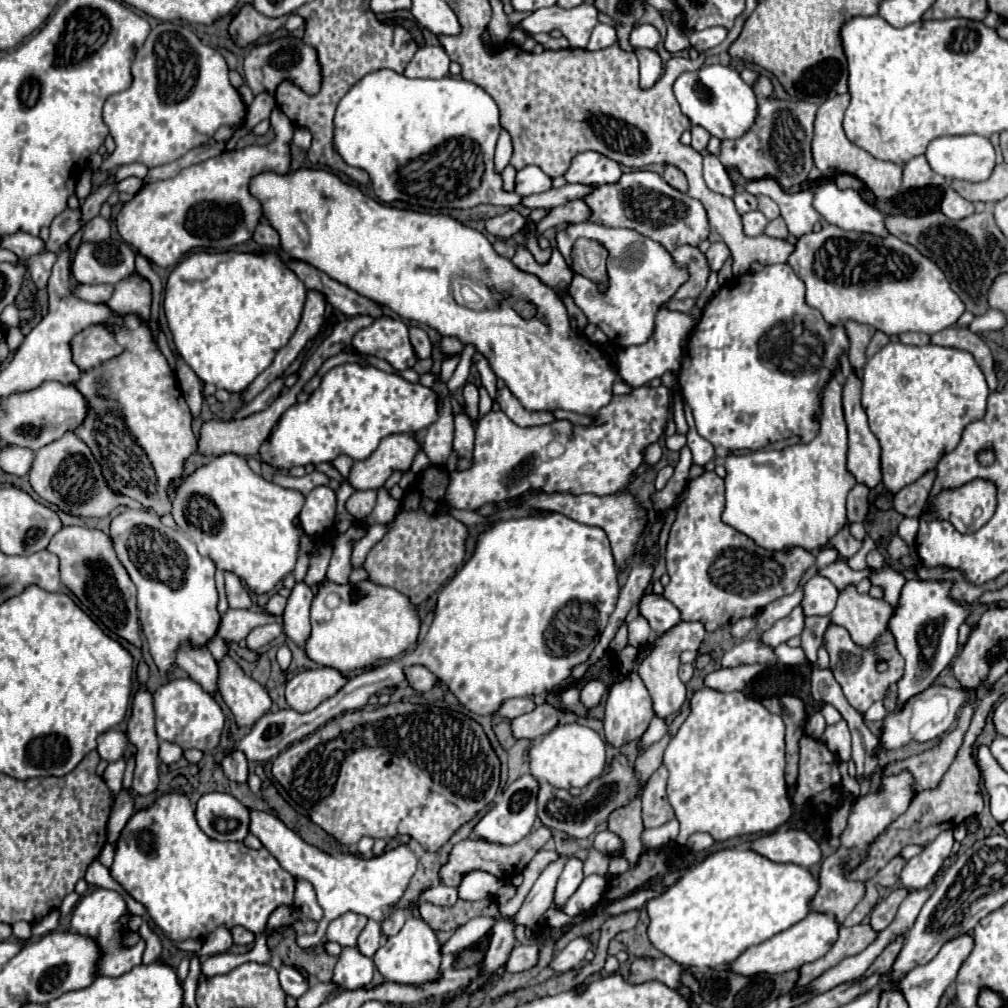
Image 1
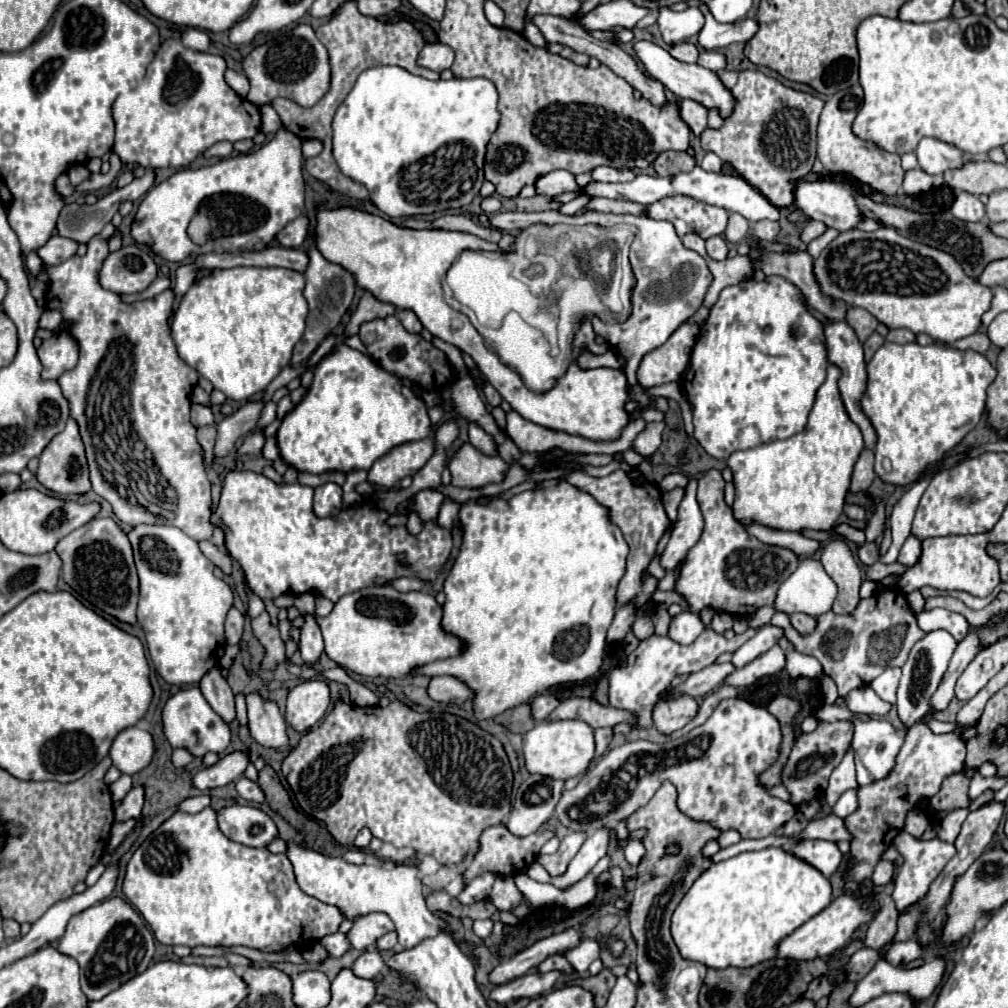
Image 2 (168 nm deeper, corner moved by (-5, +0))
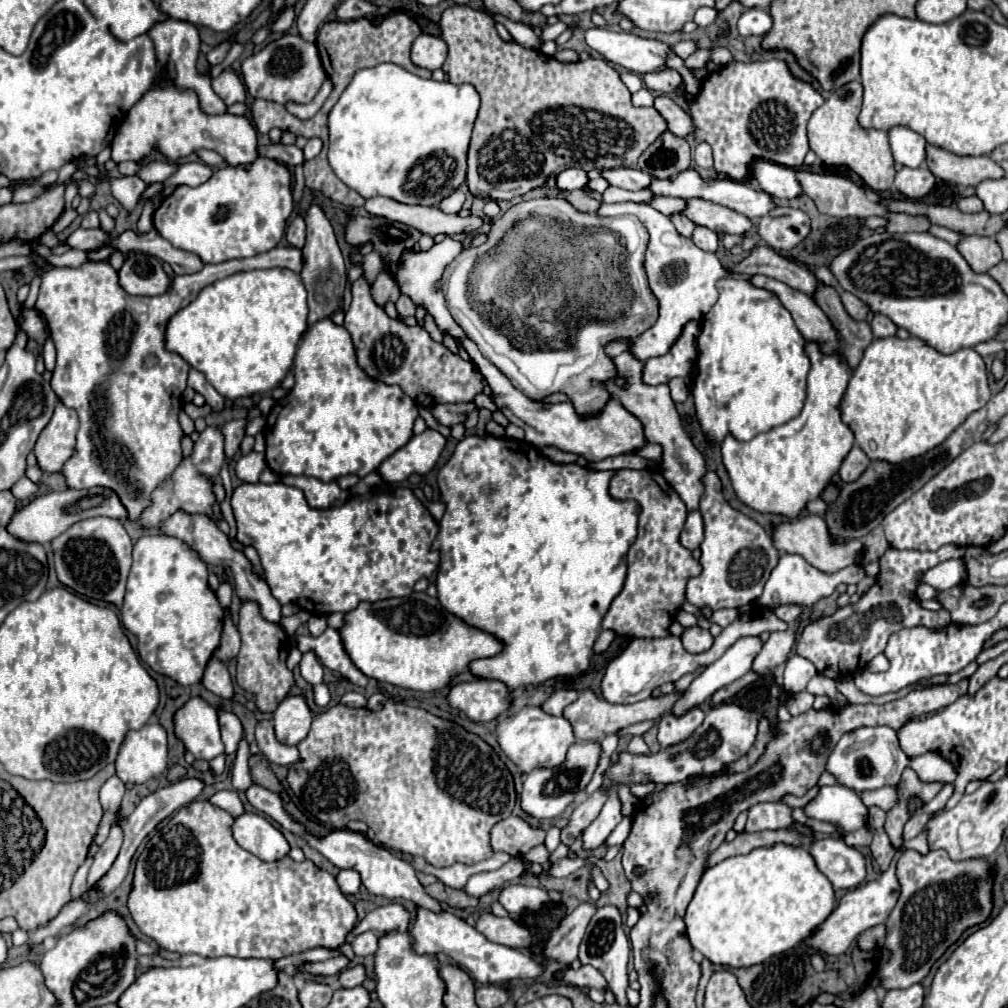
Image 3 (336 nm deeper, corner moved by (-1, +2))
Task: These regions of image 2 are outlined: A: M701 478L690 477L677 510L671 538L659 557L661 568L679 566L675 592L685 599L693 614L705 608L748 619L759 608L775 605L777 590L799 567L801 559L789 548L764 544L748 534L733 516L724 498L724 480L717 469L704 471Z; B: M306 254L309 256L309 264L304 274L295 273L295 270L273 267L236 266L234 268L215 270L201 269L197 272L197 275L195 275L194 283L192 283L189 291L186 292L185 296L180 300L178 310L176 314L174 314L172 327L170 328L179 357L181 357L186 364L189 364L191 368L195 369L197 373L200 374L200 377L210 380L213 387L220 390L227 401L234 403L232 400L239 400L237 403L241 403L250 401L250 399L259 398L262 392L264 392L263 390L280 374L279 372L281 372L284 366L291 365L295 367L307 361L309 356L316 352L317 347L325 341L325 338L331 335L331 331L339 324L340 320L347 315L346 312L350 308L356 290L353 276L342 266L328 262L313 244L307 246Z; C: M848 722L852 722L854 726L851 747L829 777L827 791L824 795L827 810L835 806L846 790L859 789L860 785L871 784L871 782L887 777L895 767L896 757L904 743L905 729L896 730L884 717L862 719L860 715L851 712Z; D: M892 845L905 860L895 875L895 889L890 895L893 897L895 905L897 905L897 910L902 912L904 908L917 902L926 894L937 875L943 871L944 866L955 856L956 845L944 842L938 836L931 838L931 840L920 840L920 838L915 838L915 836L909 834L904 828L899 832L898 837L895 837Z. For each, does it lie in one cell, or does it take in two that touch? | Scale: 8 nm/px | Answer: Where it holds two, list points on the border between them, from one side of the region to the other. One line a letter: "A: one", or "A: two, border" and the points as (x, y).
A: two, border (698, 479), (695, 498), (703, 519), (702, 531), (698, 539), (680, 559), (680, 564)
B: two, border (304, 274), (303, 295), (307, 302), (305, 328), (292, 347), (290, 364)
C: two, border (851, 745), (854, 754), (855, 781), (859, 785)
D: one

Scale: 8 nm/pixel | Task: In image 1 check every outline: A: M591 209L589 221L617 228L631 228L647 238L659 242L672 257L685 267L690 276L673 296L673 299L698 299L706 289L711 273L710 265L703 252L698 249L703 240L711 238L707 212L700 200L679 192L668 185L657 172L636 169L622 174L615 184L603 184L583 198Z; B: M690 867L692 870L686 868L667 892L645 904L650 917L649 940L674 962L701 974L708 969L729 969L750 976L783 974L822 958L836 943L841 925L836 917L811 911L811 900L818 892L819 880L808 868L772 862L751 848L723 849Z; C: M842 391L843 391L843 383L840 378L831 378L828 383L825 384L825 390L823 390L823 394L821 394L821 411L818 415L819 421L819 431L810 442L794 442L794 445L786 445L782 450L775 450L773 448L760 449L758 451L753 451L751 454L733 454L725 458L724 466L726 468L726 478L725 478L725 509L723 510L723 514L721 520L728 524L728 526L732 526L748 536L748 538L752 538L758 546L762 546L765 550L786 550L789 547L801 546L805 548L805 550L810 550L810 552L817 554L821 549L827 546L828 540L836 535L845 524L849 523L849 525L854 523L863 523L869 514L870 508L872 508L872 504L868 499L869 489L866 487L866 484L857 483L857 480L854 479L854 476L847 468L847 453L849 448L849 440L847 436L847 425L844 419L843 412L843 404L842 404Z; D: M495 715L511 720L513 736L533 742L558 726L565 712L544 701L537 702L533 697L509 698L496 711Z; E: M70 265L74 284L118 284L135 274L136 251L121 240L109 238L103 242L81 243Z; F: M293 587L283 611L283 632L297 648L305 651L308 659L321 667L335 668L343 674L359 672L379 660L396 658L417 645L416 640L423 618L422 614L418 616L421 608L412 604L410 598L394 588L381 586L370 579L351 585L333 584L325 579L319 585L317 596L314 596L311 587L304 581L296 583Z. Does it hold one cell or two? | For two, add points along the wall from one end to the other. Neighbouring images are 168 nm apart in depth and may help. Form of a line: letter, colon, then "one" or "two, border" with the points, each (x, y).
A: two, border (697, 247), (695, 245), (683, 244), (670, 252)
B: two, border (811, 911), (800, 921), (760, 943), (750, 945), (739, 956), (728, 963), (725, 968)
C: two, border (856, 482), (846, 496), (847, 522)
D: two, border (538, 702), (528, 713), (518, 715), (511, 720)
E: one
F: two, border (314, 596), (309, 609), (310, 632), (304, 646), (305, 650)

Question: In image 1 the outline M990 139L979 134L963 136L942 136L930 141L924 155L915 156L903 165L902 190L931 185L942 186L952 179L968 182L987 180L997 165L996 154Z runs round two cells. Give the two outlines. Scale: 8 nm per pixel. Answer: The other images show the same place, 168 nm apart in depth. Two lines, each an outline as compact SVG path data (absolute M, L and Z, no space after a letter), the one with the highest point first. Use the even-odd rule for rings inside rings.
M968 134L963 136L942 136L930 141L925 156L930 168L946 182L952 179L964 180L968 182L982 182L987 180L997 165L996 154L990 139L979 134Z
M915 156L903 167L902 190L916 189L931 185L942 186L946 182L930 168L925 156Z

